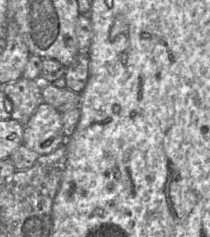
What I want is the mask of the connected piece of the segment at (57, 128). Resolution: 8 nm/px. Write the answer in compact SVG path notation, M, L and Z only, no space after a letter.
M42 102L24 125L23 144L38 155L45 155L64 144L65 139L61 113Z

